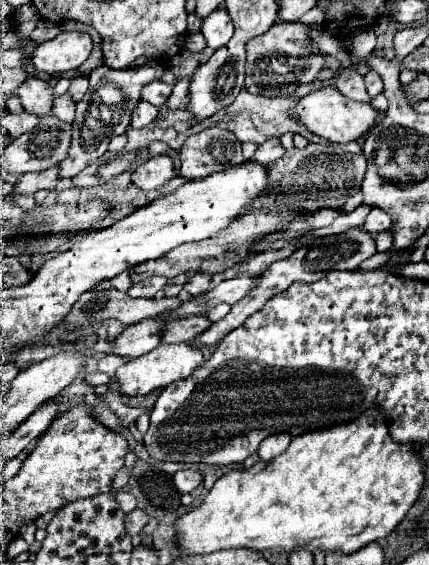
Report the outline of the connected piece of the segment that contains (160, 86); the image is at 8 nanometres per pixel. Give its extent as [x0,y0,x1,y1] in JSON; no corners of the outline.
[143,80,173,108]

